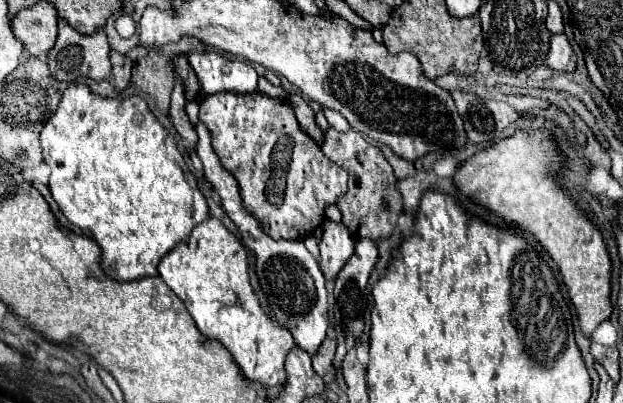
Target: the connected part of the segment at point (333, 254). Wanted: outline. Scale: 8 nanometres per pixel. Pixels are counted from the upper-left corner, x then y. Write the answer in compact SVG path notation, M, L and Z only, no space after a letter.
M325 220L323 222L323 238L319 242L321 250L321 270L325 280L335 280L339 270L345 266L351 250L355 248L355 240L351 238L349 230L343 224L335 224Z

